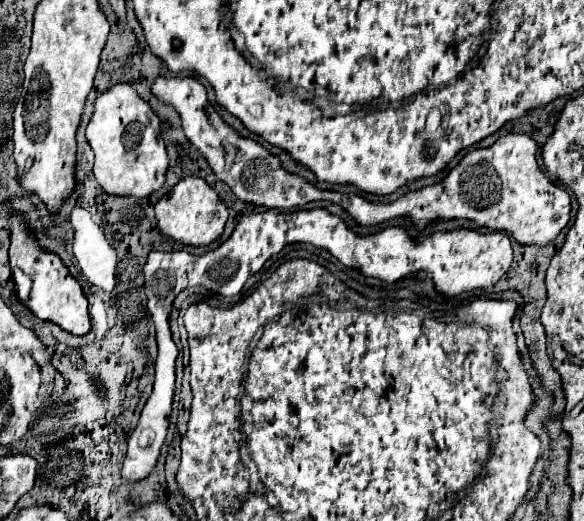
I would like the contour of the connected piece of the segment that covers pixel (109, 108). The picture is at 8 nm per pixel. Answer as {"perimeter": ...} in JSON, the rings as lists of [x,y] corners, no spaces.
{"perimeter":[[[116,84],[98,96],[86,138],[94,152],[94,176],[106,194],[142,198],[164,186],[168,154],[160,138],[160,118],[132,86]]]}

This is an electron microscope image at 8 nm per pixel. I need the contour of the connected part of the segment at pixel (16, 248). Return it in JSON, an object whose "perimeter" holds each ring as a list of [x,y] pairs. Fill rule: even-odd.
{"perimeter":[[[14,214],[10,218],[10,266],[20,268],[22,272],[30,274],[34,280],[32,286],[32,296],[26,302],[30,312],[38,316],[40,320],[48,320],[58,324],[62,330],[74,334],[74,336],[84,336],[90,332],[90,316],[88,316],[88,300],[80,288],[80,284],[72,278],[68,268],[62,264],[62,260],[52,254],[44,252],[38,242],[32,238],[28,232],[26,224],[22,222],[20,214]]]}

